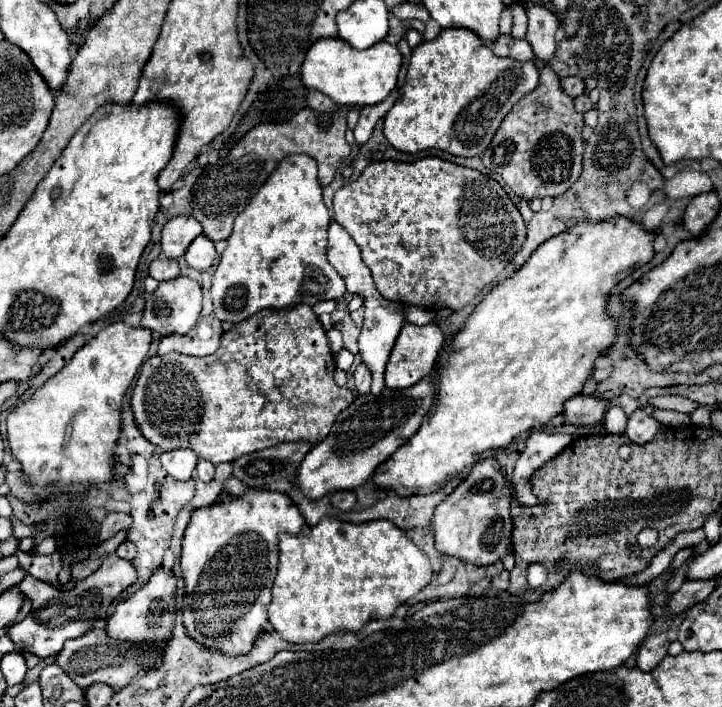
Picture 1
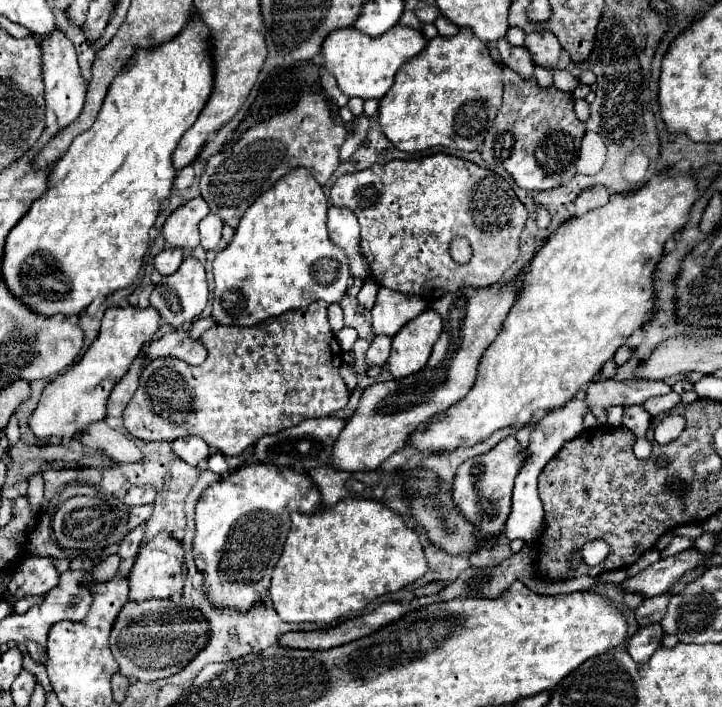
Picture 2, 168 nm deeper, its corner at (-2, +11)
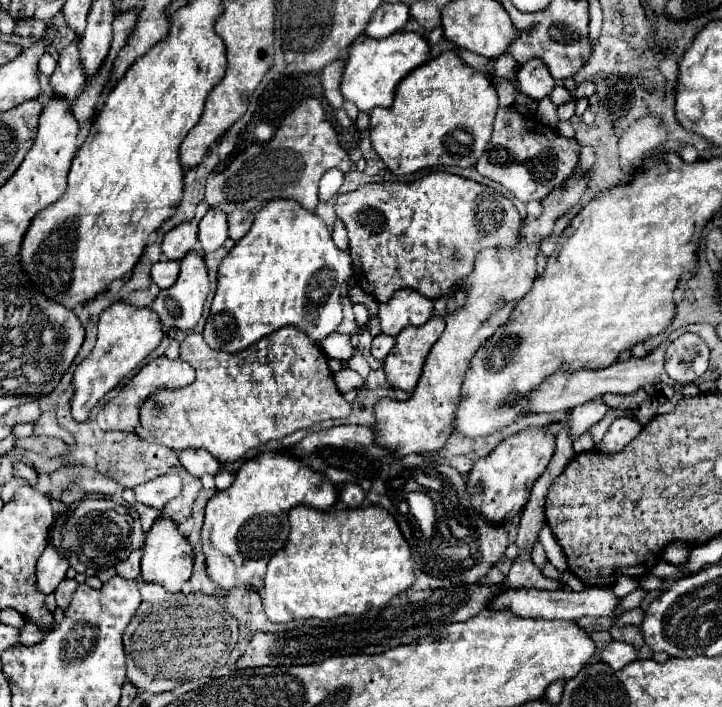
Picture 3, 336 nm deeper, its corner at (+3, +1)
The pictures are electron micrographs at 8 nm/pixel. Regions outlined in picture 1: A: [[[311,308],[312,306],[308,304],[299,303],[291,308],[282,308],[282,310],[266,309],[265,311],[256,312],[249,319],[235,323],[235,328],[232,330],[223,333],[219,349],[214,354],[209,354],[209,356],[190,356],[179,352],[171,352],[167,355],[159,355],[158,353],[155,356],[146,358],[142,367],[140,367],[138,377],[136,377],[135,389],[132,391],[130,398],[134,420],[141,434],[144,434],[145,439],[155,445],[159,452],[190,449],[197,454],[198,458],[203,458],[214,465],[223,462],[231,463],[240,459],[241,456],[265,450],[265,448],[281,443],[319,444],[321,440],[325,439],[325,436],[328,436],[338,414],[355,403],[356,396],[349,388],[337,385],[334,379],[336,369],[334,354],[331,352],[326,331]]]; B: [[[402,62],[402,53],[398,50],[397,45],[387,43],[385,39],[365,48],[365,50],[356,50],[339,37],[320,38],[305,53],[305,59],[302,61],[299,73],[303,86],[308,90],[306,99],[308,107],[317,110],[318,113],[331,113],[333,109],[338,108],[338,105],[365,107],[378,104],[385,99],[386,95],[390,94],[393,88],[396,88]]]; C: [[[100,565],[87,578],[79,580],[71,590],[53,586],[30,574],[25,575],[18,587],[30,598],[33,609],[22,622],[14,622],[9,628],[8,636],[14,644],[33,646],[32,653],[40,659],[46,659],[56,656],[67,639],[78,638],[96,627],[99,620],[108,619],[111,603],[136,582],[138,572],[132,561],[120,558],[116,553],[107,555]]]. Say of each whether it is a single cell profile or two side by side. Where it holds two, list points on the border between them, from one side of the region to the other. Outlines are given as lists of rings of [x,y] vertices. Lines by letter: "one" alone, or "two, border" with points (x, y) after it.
A: one
B: two, border (308, 91), (321, 91), (338, 104)
C: one

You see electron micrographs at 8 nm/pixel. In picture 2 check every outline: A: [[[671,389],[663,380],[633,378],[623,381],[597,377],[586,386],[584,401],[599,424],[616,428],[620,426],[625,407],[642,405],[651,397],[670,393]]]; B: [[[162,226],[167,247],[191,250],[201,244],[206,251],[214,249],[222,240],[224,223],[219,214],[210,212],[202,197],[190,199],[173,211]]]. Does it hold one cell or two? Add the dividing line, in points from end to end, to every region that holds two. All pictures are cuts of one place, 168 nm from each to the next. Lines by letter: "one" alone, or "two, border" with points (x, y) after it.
A: two, border (624, 407), (622, 405), (610, 406), (604, 412), (607, 424)
B: two, border (210, 212), (197, 225), (200, 243)

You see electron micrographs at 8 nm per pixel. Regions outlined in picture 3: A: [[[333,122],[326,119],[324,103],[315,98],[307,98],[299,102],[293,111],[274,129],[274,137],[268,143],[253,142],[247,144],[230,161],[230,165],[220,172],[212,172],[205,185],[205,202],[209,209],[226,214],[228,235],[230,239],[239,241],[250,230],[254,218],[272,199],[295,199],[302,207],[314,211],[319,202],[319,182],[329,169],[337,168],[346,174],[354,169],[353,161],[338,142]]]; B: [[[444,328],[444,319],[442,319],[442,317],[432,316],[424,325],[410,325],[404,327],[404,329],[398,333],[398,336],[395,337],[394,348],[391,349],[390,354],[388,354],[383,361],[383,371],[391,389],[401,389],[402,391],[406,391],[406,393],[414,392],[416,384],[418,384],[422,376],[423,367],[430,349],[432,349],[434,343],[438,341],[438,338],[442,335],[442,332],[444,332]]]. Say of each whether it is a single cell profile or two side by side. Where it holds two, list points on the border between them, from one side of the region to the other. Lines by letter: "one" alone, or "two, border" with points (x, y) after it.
A: one
B: one

